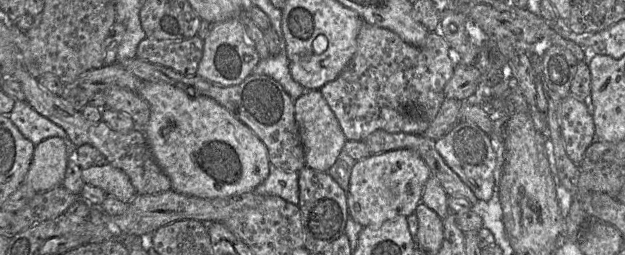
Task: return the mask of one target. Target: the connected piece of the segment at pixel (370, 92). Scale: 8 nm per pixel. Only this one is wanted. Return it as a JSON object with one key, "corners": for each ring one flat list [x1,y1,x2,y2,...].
{"corners":[[364,22,352,59,336,79,319,90,347,141,364,141,376,130,423,135,446,99,444,87,454,74,455,64,440,31,429,32,424,45,416,47,389,29]]}

